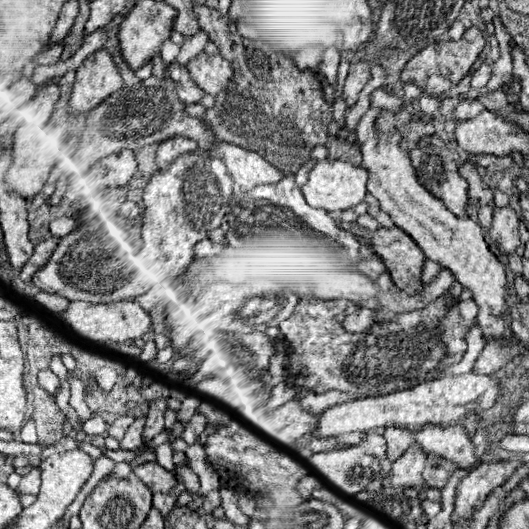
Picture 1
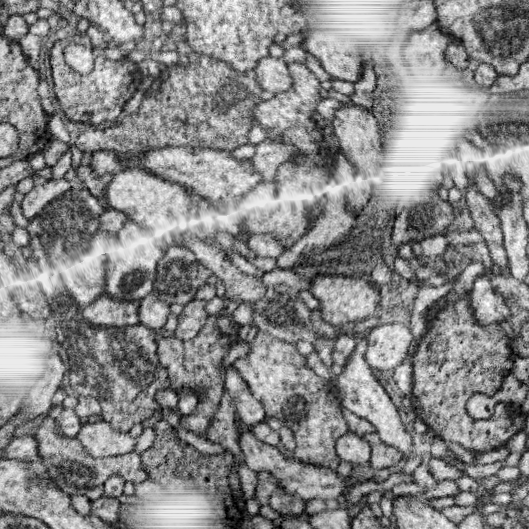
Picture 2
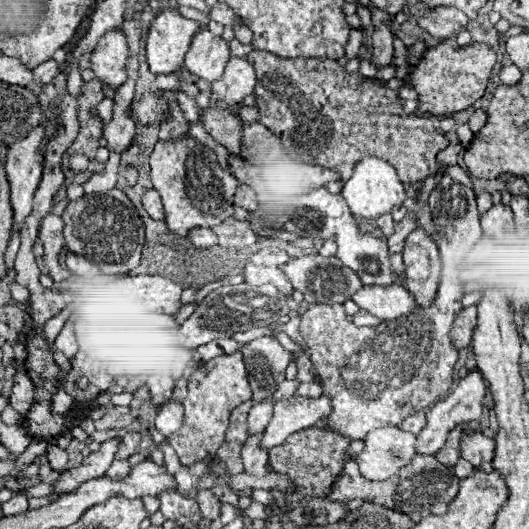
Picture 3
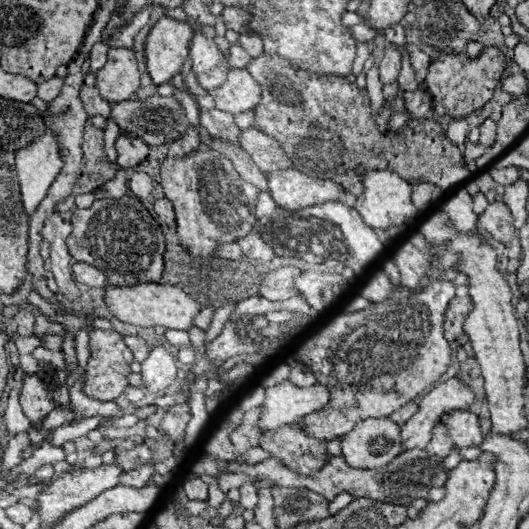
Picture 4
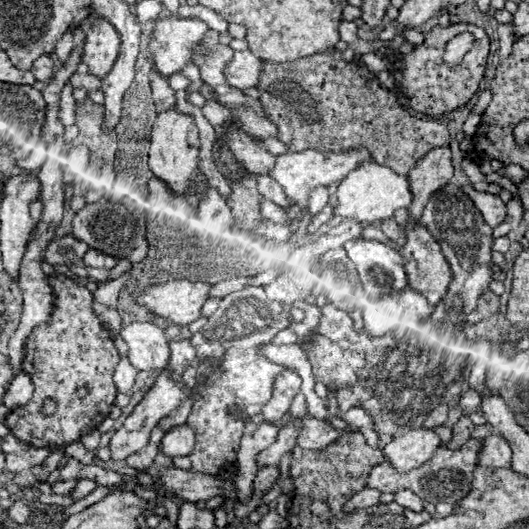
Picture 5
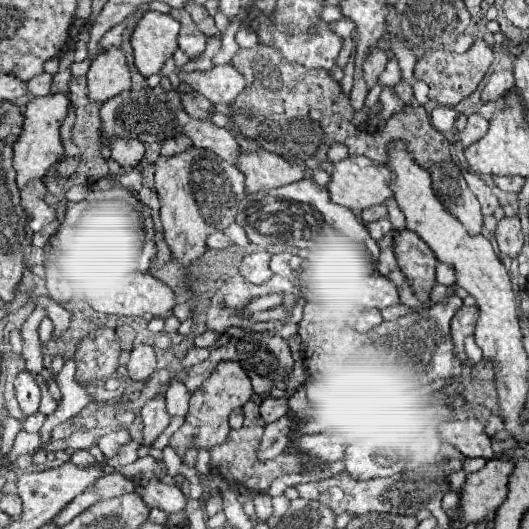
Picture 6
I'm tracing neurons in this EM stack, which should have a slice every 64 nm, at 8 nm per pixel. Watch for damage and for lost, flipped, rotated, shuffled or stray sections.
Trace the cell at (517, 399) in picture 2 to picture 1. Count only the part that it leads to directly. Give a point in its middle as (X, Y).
(48, 381)

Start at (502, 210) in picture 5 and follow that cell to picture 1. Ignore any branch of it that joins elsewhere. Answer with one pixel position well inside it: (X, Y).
(504, 232)

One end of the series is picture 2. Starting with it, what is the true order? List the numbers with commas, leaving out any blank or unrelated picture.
2, 5, 3, 4, 6, 1

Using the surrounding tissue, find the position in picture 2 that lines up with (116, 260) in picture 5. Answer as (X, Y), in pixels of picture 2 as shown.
(418, 253)

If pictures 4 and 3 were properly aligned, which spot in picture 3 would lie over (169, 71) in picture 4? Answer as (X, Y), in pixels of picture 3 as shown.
(164, 60)

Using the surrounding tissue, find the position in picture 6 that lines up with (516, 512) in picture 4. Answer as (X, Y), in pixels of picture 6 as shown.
(525, 520)

